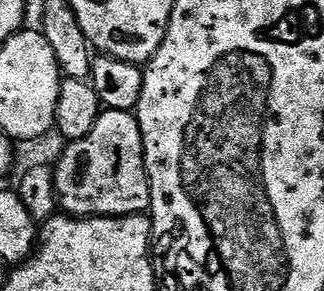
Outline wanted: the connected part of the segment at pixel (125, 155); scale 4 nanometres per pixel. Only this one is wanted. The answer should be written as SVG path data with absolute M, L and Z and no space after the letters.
M101 110L94 129L81 139L73 139L68 148L54 163L56 197L59 206L73 217L115 217L117 215L142 215L151 208L152 194L150 181L146 173L142 133L131 111Z

